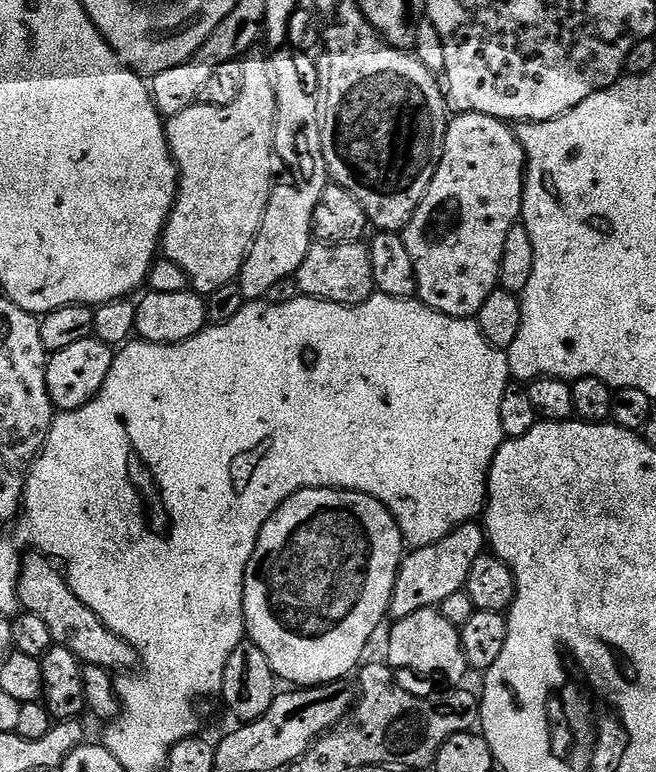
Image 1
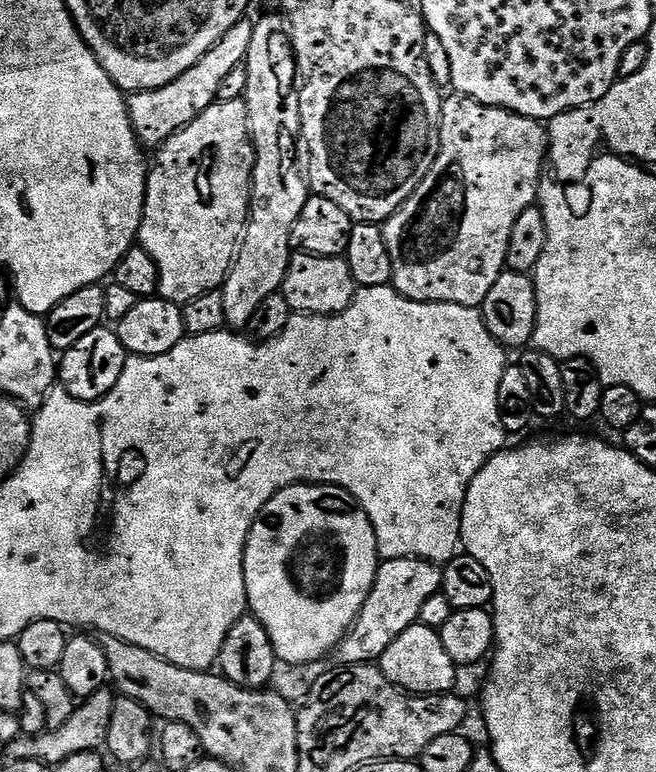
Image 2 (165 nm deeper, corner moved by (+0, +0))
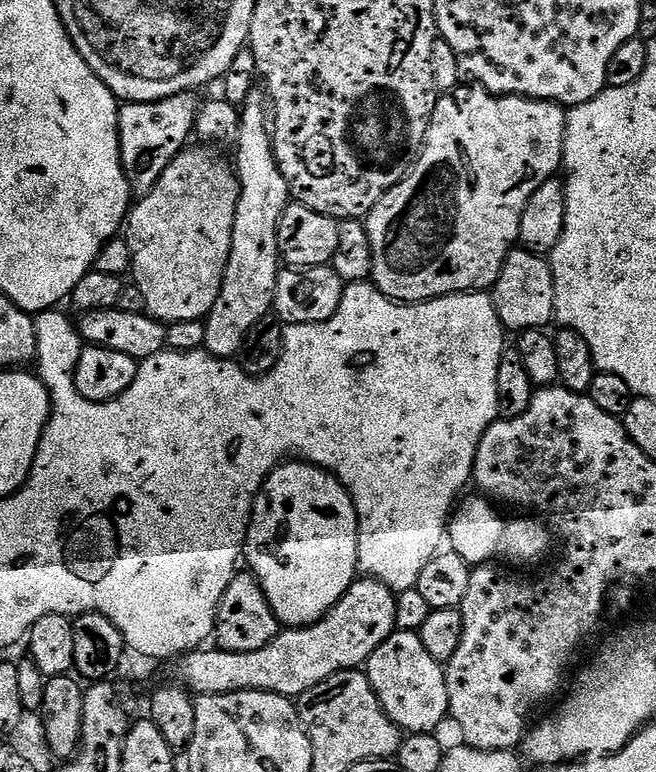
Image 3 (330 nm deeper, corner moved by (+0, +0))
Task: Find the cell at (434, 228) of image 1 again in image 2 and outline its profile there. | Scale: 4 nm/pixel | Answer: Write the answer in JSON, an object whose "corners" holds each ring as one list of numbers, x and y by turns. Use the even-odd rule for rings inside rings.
{"corners":[[469,96,449,97,442,106,440,149,430,174,382,227,392,263,391,287,401,296,423,304,480,308,494,282,506,271,506,246,510,246,514,222,518,222,522,210,537,203,540,171,546,168,546,128,539,120,479,104]]}

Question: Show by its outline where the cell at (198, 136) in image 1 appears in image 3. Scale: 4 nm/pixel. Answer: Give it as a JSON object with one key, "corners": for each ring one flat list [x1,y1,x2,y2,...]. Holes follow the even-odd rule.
{"corners":[[212,146,185,147,166,166,154,187,135,201,126,221,126,239,132,255,131,279,142,290,148,315,165,325,204,320,218,302,226,262,230,258,234,214,240,197,240,181,233,165]]}

